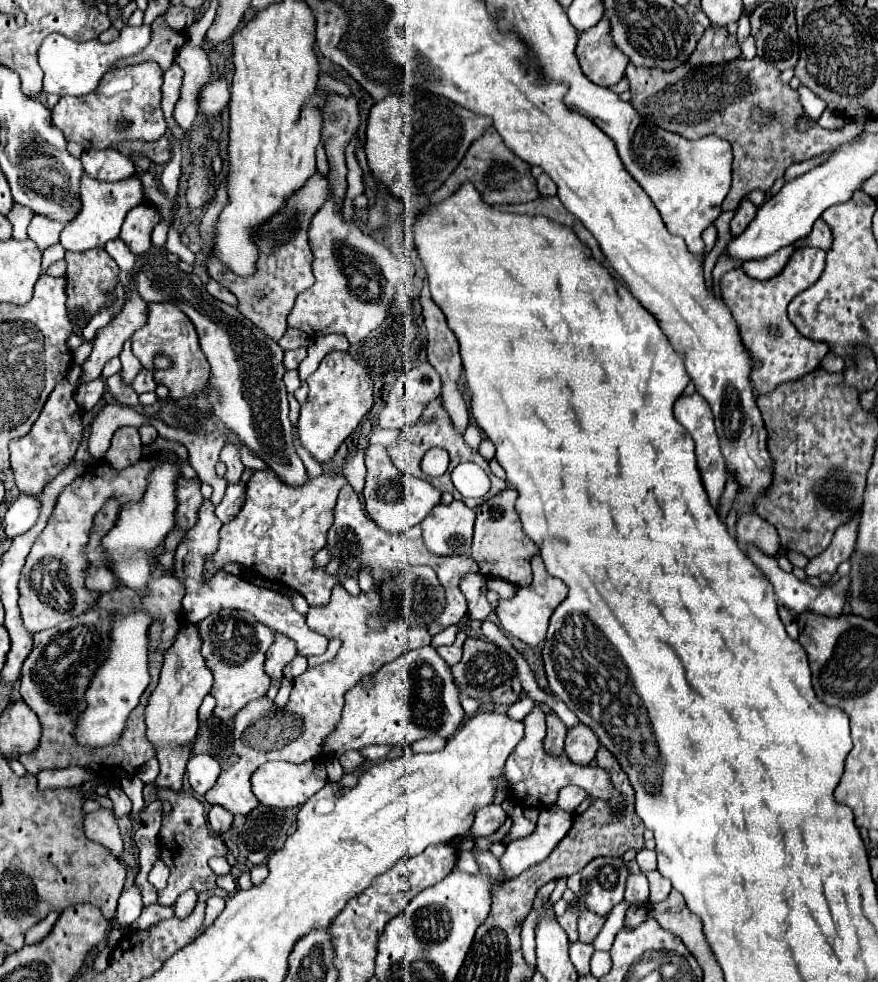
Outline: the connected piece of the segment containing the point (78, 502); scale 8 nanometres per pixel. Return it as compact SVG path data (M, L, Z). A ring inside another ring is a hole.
M144 457L142 461L124 471L114 471L108 463L98 463L98 467L76 477L74 483L64 487L64 491L58 497L58 505L50 515L46 529L38 535L36 543L32 545L32 551L26 557L26 565L20 575L18 605L22 611L24 627L30 635L50 629L60 621L72 619L96 601L98 595L84 589L84 569L88 567L88 561L82 557L82 549L88 543L92 519L108 497L116 497L122 505L132 499L140 499L146 487L146 475L152 471L154 465L154 457Z

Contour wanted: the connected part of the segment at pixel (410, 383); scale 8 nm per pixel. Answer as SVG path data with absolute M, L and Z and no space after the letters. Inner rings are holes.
M426 363L402 373L390 389L386 407L376 419L376 427L402 431L404 427L416 425L424 407L440 397L440 375Z

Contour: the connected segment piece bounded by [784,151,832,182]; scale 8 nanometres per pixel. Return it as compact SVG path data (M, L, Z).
M830 151L822 154L821 156L815 157L810 160L806 160L800 163L794 163L785 171L784 179L786 182L792 181L797 177L801 176L802 174L808 172L815 166L823 163L826 161L832 153Z

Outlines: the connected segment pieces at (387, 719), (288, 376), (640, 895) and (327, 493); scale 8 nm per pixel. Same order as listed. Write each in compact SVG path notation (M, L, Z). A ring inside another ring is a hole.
M422 647L382 665L368 685L354 685L346 693L346 705L336 729L324 739L322 755L340 757L350 749L368 745L406 747L424 737L452 737L464 719L460 691L452 681L452 671L434 647Z
M286 371L284 373L284 385L288 389L288 393L296 393L300 389L300 379L298 379L298 371Z
M632 873L626 881L626 895L628 903L634 901L648 901L648 879L642 873Z
M272 469L254 471L246 487L244 507L240 509L234 521L226 523L220 529L220 547L212 557L210 571L218 569L220 563L228 563L228 561L240 563L244 567L252 567L260 577L272 583L284 583L286 587L298 591L300 595L306 597L310 607L324 607L330 601L330 593L334 585L340 583L340 577L338 573L330 575L326 567L318 567L314 561L314 555L326 545L326 535L328 535L328 529L332 527L332 511L342 485L346 485L346 479L342 475L338 477L320 475L316 479L310 479L304 485L284 485L284 481L280 481L280 477L272 473Z

